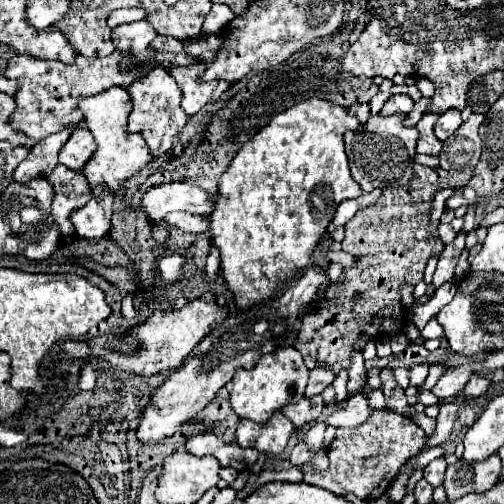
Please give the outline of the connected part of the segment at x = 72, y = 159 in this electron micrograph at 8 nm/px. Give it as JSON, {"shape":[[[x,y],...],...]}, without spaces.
{"shape":[[[76,125],[68,143],[64,143],[64,147],[60,149],[58,161],[68,169],[80,171],[86,165],[86,161],[92,157],[94,149],[96,149],[96,143],[92,139],[92,133],[84,125]]]}

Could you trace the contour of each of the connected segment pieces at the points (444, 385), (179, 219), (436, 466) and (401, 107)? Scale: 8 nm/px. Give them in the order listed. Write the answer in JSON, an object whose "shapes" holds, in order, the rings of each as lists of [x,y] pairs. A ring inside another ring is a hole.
{"shapes":[[[[454,367],[444,377],[438,379],[438,383],[432,387],[432,393],[436,397],[456,397],[468,383],[470,375],[472,373],[468,367]]],[[[168,213],[164,217],[164,221],[168,225],[174,225],[182,231],[190,231],[190,233],[202,233],[208,231],[208,223],[204,221],[202,215],[192,215],[192,213]]],[[[440,457],[440,459],[432,461],[432,463],[424,469],[424,479],[426,479],[432,487],[438,487],[438,485],[442,485],[442,481],[444,481],[444,471],[446,471],[446,461],[444,461],[444,457]]],[[[392,95],[386,103],[384,103],[384,107],[382,107],[382,115],[392,115],[392,113],[410,113],[412,111],[412,105],[414,105],[414,101],[408,97],[408,95]]]]}

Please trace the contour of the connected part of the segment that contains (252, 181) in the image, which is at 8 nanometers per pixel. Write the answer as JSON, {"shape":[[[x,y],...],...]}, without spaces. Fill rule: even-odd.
{"shape":[[[310,97],[288,111],[274,115],[270,125],[250,137],[222,173],[218,181],[218,201],[210,215],[210,239],[220,249],[222,275],[240,309],[272,297],[274,291],[282,287],[282,281],[306,267],[316,243],[332,221],[338,203],[362,193],[360,185],[350,175],[344,153],[344,131],[352,127],[360,127],[360,123],[346,107]]]}

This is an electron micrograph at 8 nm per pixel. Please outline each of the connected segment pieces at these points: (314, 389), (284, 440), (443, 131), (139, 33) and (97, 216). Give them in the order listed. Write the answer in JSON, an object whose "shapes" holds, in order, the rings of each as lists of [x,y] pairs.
{"shapes":[[[[314,367],[310,371],[310,381],[306,385],[306,397],[312,397],[316,393],[322,393],[326,385],[330,385],[334,381],[334,371],[330,367]]],[[[276,411],[276,415],[272,415],[264,427],[248,419],[240,421],[236,429],[236,441],[240,447],[256,447],[268,455],[280,455],[288,445],[292,431],[294,427],[288,423],[288,417],[282,415],[282,411]]],[[[448,109],[440,115],[436,127],[434,127],[434,133],[440,141],[446,141],[458,127],[462,125],[462,117],[460,117],[460,111],[456,109]]],[[[134,21],[120,25],[112,31],[112,43],[122,53],[124,71],[138,71],[140,63],[148,63],[148,45],[156,37],[154,27],[148,21]]],[[[104,191],[104,199],[96,199],[96,195],[90,195],[84,207],[72,211],[70,221],[74,223],[78,237],[98,241],[110,231],[110,217],[112,217],[112,195]]]]}

